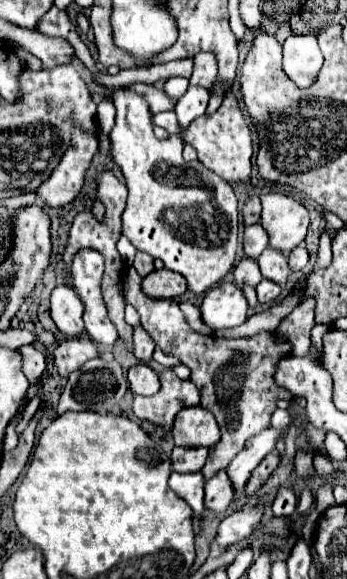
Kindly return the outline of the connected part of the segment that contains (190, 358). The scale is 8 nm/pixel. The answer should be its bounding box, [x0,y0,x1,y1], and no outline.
[125,267,293,479]

